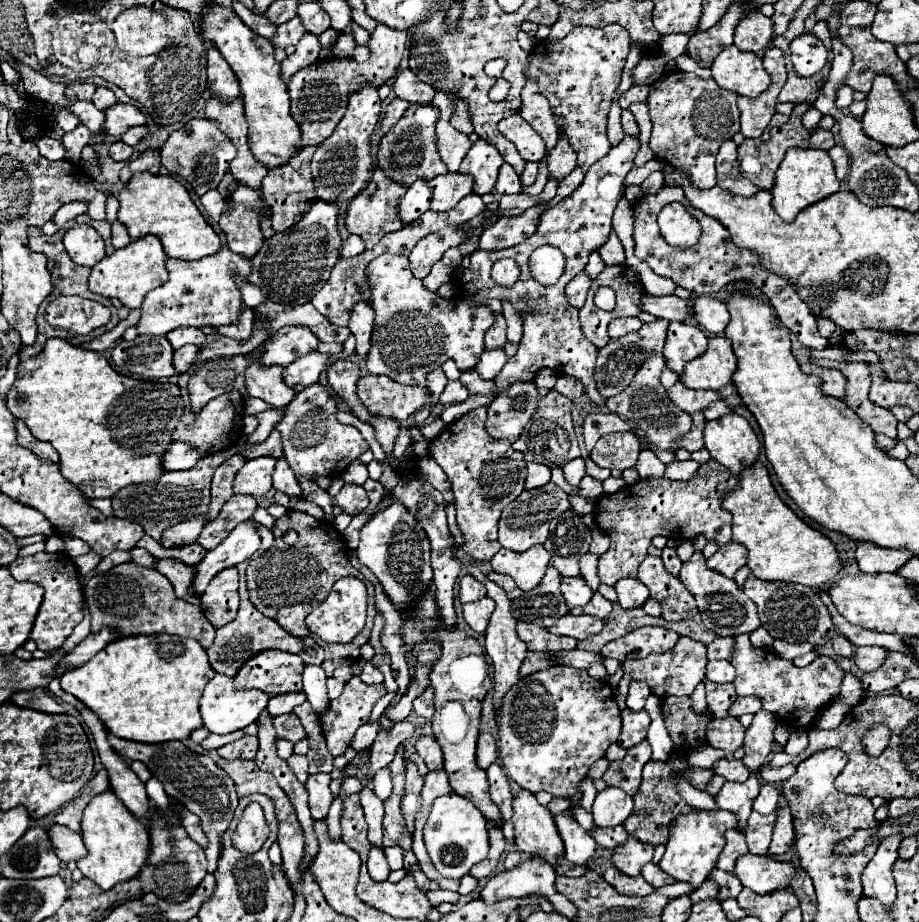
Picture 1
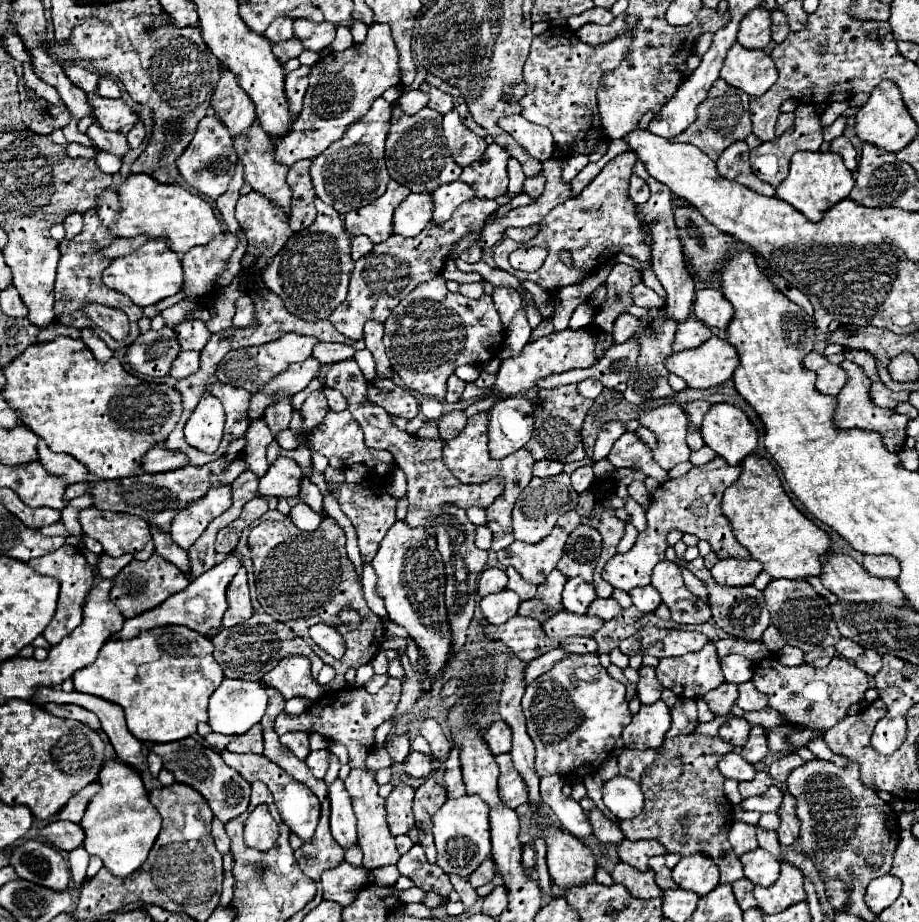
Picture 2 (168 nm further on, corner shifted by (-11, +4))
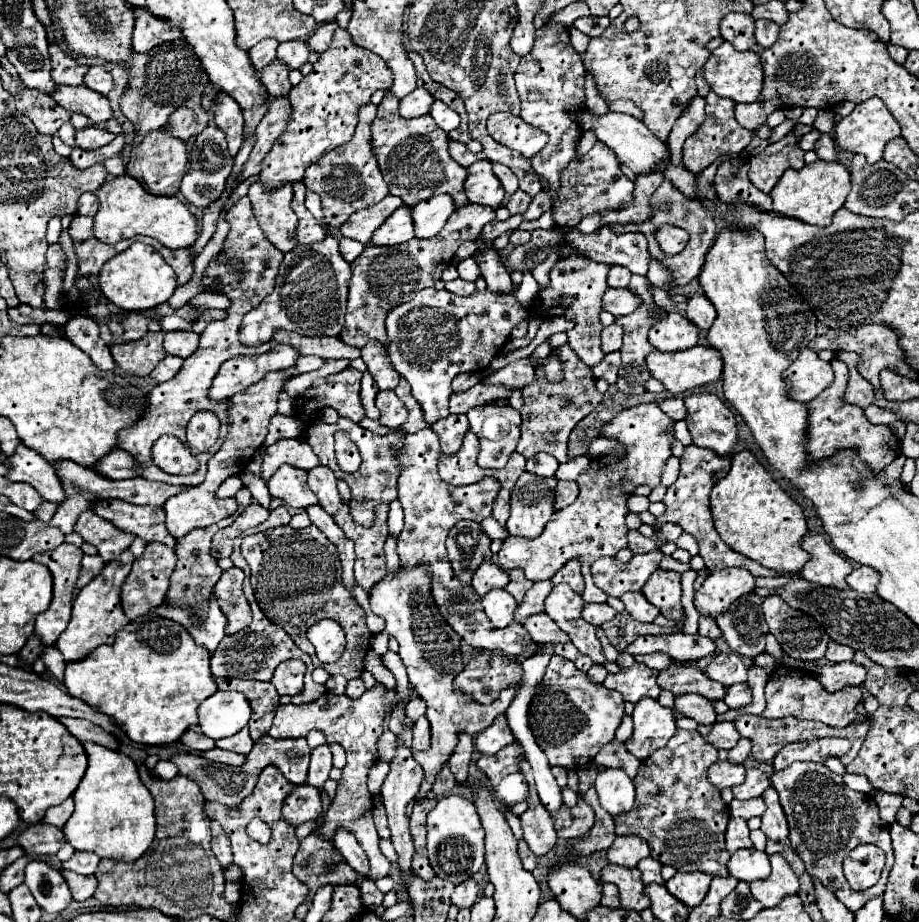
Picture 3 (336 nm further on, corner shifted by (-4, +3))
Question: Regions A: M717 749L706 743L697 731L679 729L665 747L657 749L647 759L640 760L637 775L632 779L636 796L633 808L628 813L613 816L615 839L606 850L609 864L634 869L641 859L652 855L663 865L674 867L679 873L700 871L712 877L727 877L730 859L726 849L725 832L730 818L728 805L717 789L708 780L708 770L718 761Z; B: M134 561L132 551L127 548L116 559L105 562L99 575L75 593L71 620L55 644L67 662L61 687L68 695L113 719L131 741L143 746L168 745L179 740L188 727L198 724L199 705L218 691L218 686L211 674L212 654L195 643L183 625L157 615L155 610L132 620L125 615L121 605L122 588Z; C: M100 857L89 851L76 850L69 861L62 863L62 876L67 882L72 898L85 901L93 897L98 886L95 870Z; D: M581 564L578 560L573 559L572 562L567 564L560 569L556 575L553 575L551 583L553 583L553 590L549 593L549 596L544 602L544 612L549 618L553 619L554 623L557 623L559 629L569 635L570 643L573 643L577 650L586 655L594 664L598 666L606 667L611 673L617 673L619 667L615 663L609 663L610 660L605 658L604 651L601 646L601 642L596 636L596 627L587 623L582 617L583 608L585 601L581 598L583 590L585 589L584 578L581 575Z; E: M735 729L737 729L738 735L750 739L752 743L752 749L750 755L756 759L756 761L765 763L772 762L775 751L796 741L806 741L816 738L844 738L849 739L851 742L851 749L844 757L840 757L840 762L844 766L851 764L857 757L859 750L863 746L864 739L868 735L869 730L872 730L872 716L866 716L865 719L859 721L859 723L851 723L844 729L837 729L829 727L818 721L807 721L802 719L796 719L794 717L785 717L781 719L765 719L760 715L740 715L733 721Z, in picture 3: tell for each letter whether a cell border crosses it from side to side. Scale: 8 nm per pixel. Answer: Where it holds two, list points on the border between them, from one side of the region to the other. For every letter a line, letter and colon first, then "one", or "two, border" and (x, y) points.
A: two, border (616, 836), (639, 835), (648, 844), (651, 854)
B: two, border (130, 620), (115, 634), (111, 644), (100, 644), (82, 658), (67, 662)
C: two, border (63, 870), (69, 869), (80, 873), (94, 874)
D: two, border (554, 586), (564, 582), (580, 595)
E: one

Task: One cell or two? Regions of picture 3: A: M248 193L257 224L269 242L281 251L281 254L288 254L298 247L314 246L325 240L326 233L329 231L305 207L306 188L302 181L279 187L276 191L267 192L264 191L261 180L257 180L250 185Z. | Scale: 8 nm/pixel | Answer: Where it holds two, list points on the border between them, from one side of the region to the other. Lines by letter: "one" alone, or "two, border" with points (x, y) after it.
A: two, border (292, 184), (293, 196), (290, 207), (298, 219), (295, 238), (299, 246)

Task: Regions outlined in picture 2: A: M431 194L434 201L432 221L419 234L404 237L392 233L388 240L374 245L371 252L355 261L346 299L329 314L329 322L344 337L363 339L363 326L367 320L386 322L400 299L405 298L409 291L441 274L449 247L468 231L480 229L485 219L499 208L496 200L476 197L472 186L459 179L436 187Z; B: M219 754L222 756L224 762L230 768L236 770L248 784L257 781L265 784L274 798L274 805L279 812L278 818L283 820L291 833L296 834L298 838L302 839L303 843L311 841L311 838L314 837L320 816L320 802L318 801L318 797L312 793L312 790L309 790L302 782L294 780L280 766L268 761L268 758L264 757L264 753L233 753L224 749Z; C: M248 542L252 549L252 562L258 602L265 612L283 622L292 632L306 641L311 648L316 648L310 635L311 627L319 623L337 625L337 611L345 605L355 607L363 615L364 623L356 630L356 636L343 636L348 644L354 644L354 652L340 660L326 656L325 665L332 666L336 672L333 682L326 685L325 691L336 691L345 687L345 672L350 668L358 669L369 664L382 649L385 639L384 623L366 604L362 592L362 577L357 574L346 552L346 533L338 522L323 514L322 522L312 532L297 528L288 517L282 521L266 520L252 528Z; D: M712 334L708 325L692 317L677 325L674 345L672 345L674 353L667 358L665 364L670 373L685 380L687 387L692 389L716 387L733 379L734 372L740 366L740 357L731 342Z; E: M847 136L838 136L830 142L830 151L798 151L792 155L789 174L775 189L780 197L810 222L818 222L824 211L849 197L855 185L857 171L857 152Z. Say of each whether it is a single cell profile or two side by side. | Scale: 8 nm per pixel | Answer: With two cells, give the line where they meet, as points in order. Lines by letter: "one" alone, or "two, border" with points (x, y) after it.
A: two, border (475, 197), (464, 201), (447, 219), (440, 222), (432, 221)
B: one
C: one
D: two, border (712, 337), (709, 337), (696, 347), (674, 353)
E: two, border (830, 151), (835, 152), (854, 173)

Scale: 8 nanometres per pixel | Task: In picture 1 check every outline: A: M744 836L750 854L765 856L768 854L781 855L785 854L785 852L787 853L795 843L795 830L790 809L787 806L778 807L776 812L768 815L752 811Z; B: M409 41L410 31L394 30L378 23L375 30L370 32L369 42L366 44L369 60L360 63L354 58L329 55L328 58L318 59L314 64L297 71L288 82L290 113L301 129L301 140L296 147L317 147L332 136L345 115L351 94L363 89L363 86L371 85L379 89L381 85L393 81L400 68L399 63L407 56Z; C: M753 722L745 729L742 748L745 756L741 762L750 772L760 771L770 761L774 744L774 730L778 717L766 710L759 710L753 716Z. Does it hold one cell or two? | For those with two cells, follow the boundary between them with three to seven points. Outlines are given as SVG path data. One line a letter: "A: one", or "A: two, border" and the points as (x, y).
A: two, border (776, 812), (771, 839), (767, 848), (768, 853)
B: one
C: one

